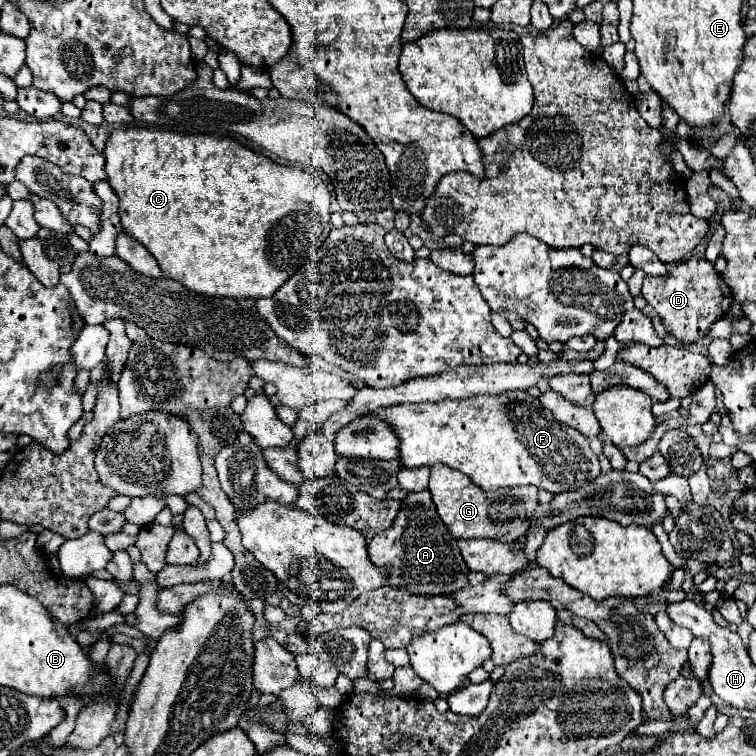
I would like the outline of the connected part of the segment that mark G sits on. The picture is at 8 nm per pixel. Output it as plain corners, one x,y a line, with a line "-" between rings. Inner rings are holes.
435,463
431,467
431,479
429,479
429,491
433,495
433,503
437,507
437,513
441,521
447,525
451,535
455,539
481,539
481,537
493,537
499,541
513,541
525,535
525,531
531,525
531,513
535,511
535,505
539,505
537,499
537,487
527,489
509,489
509,493
499,495
499,499
487,499
487,493
483,489
475,487
467,475
443,465

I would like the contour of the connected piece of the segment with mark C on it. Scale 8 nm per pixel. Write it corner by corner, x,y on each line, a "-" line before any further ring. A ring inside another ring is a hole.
127,127
127,129
115,129
111,131
107,143
105,143
105,173
111,189
119,197
119,217
123,231
137,239
159,263
163,273
171,279
179,279
185,287
191,287
191,291
199,291
203,295
219,295
219,297
233,297
233,299
261,299
271,297
305,261
309,261
305,255
309,249
319,249
323,241
327,239
331,225
329,225
329,205
331,205
331,191
327,189
321,175
303,171
299,167
287,167
273,163
269,157
255,153
241,143
233,141
231,137
219,137
219,135
201,135
201,133
179,133
179,131
161,131
161,129
145,129
145,127

